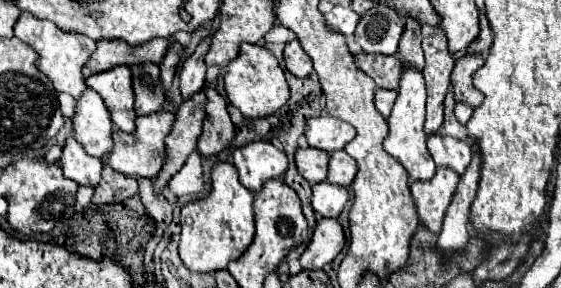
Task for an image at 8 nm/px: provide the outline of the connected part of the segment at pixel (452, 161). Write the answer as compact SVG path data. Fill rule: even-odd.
M430 136L428 150L438 168L450 168L456 174L464 174L466 166L470 166L472 162L472 148L466 142L448 136Z

